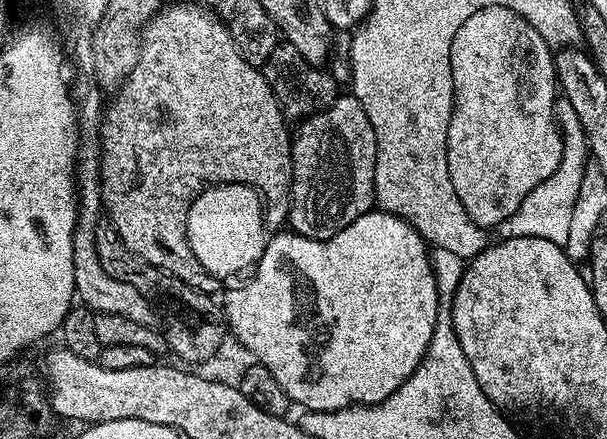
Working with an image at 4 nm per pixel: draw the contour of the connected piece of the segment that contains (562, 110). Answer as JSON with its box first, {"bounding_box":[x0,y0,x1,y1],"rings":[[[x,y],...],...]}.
{"bounding_box":[498,96,590,247],"rings":[[[563,96],[557,97],[555,108],[556,124],[560,132],[560,139],[564,142],[562,160],[554,172],[534,192],[530,192],[518,204],[518,208],[504,222],[501,222],[498,230],[504,238],[512,237],[541,237],[543,240],[553,241],[554,244],[563,247],[570,236],[570,220],[574,213],[575,201],[578,198],[578,190],[582,185],[585,170],[590,166],[588,141],[582,132],[582,120],[578,120],[578,112],[574,112],[574,104]]]}

